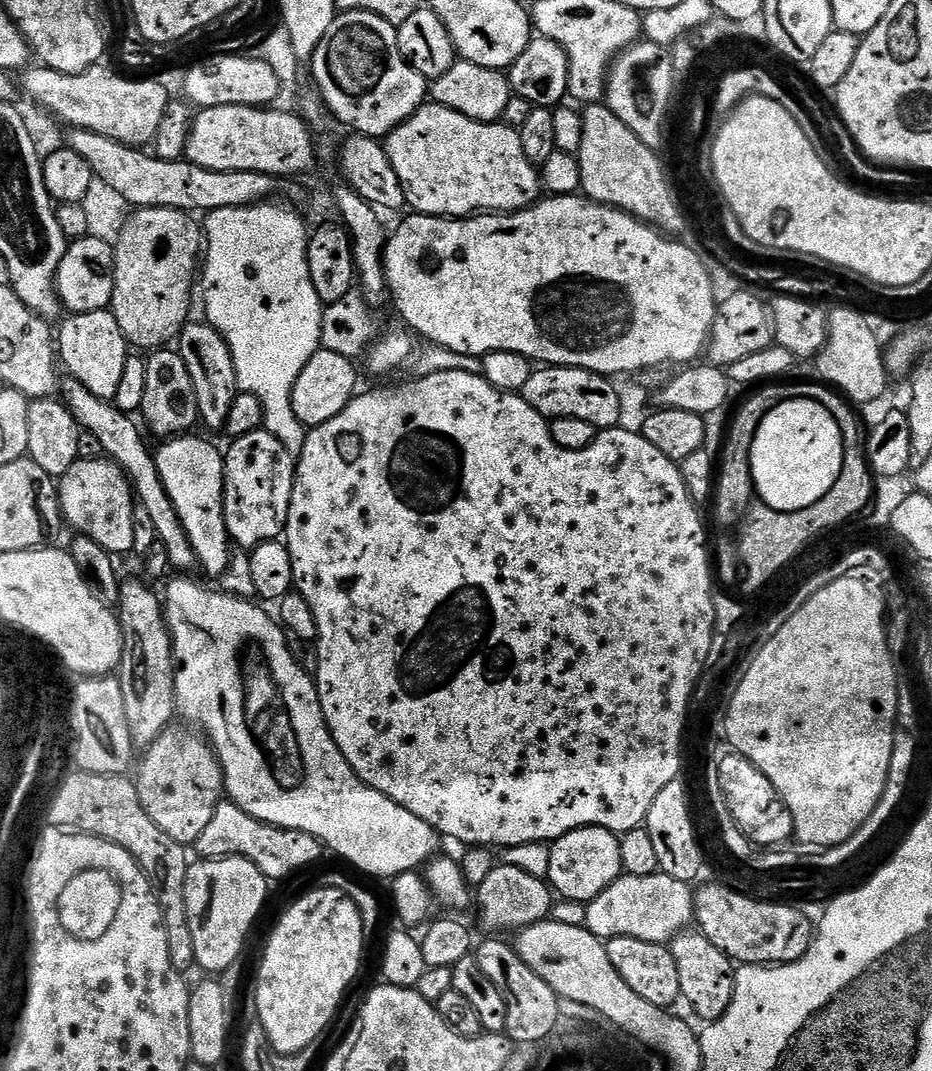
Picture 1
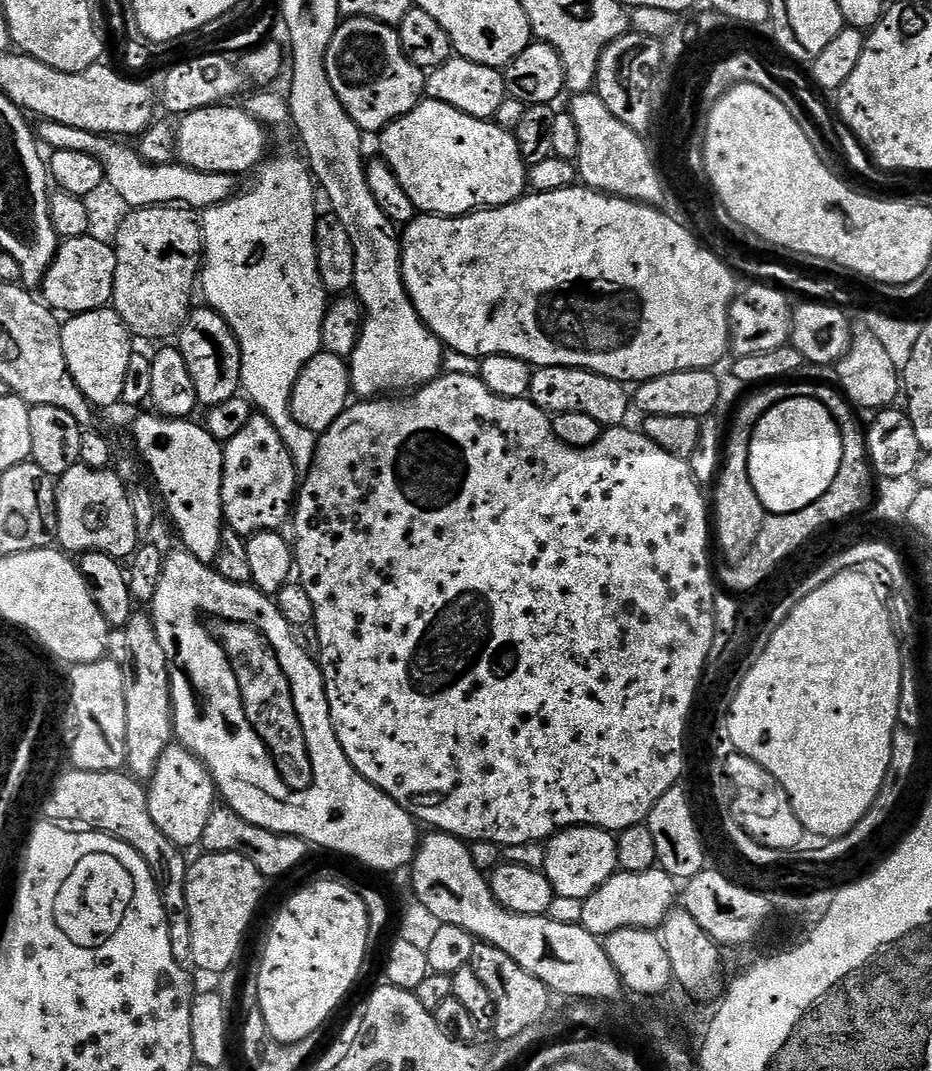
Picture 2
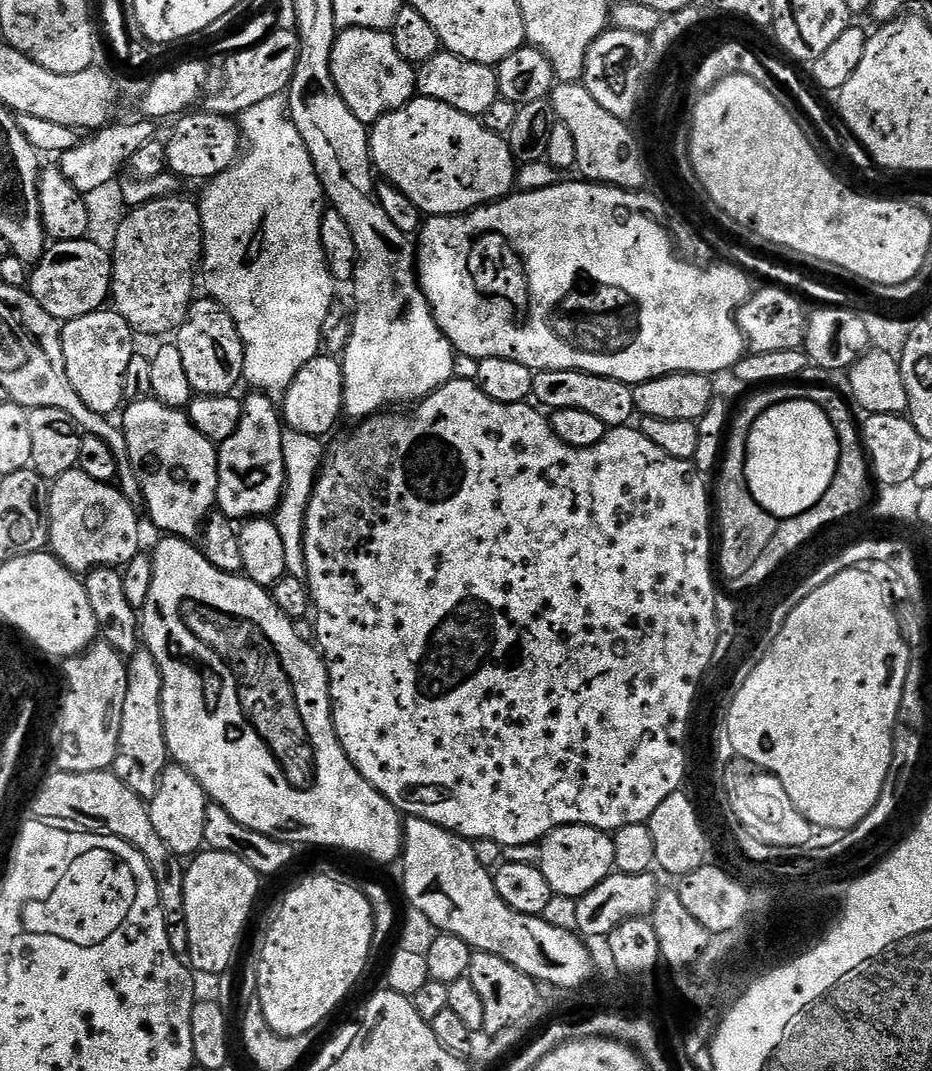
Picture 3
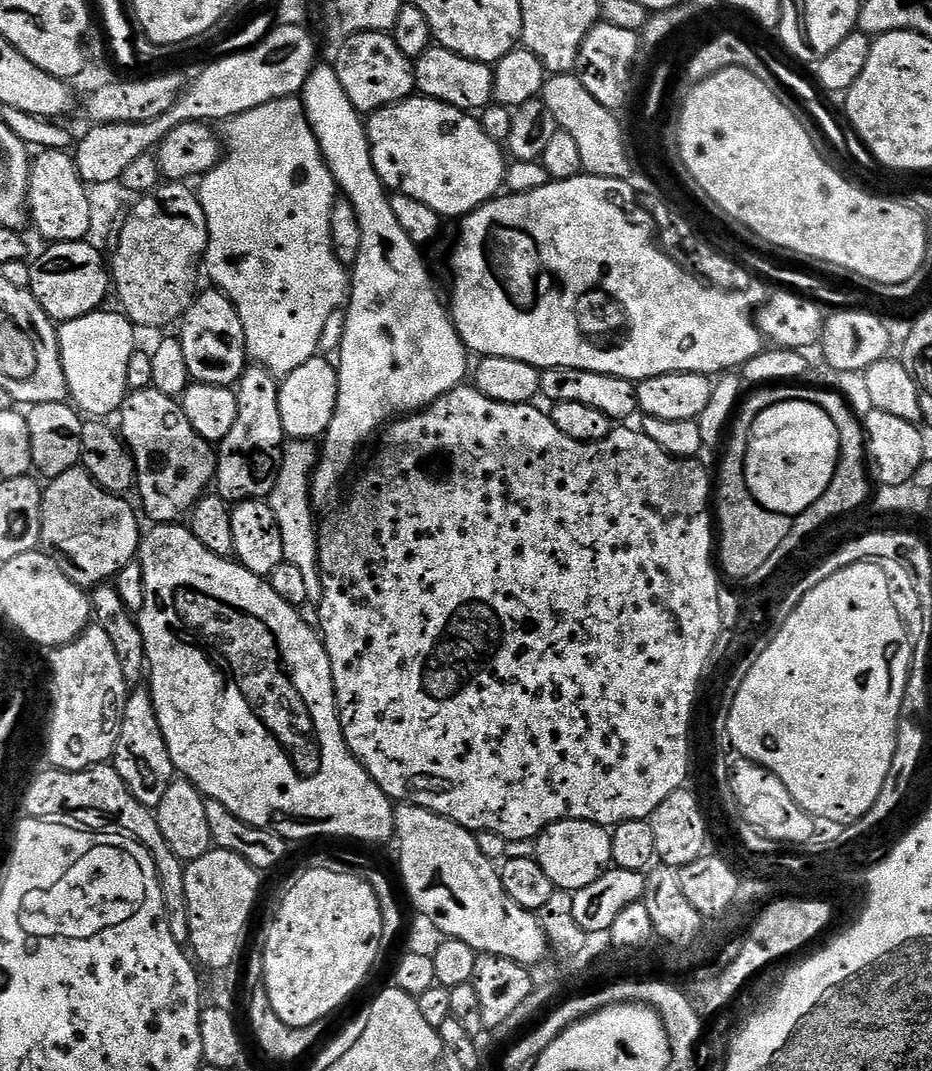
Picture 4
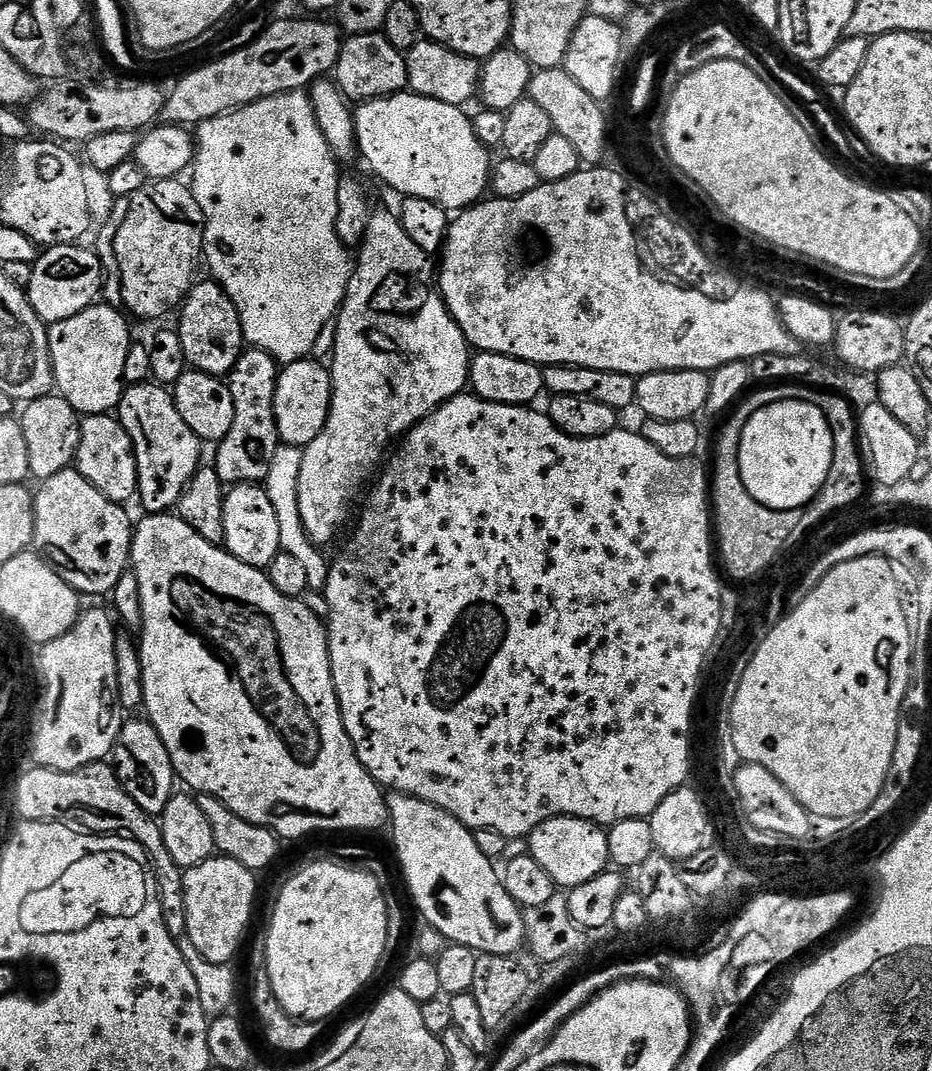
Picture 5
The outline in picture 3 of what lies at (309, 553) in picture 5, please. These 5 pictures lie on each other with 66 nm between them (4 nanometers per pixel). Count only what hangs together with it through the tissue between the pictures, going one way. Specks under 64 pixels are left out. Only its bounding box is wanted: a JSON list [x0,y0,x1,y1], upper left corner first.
[274,430,325,580]

